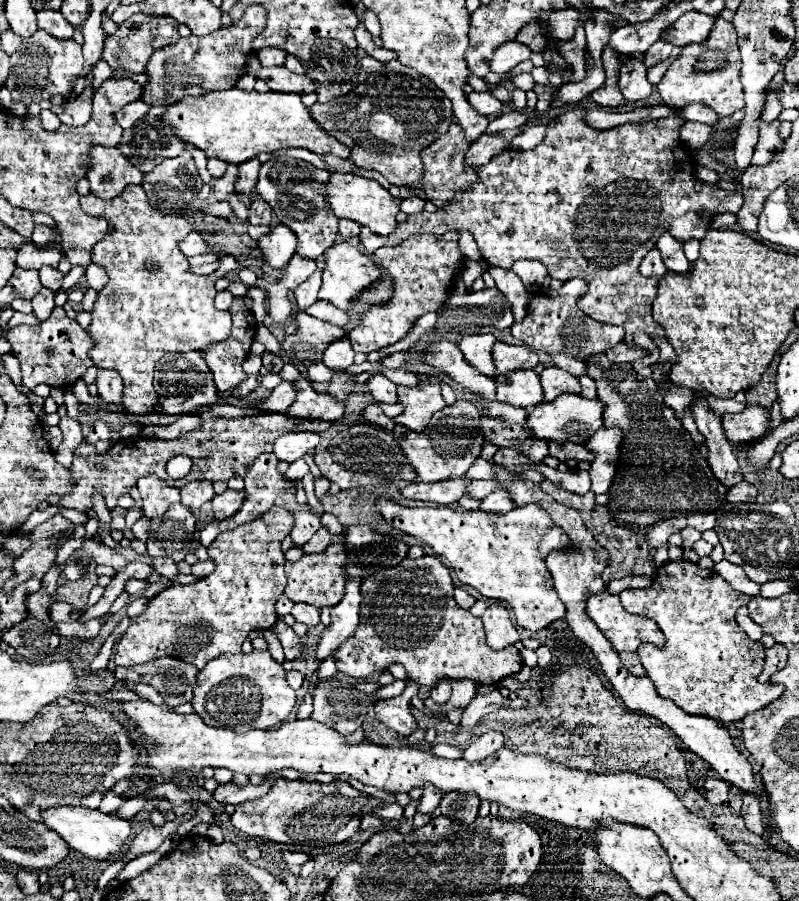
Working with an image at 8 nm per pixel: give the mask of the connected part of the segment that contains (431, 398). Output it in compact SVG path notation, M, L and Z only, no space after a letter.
M427 383L414 388L398 387L398 403L404 407L404 413L394 417L394 421L412 431L424 429L430 423L430 417L446 405L440 385Z

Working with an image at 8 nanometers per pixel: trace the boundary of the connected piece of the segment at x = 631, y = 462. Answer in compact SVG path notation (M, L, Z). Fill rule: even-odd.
M596 355L592 359L586 361L588 365L588 375L596 381L598 385L598 399L604 403L604 427L618 427L622 431L622 445L620 445L620 459L618 459L618 471L614 475L614 483L608 489L608 511L614 517L614 521L624 527L624 529L632 529L632 531L646 531L648 527L664 521L664 519L674 519L674 517L688 517L688 515L696 515L696 513L714 513L716 509L720 509L726 499L724 499L724 485L714 477L714 473L710 471L710 465L706 461L706 457L698 451L698 445L692 441L690 433L682 427L680 419L676 417L676 413L664 403L664 393L660 391L660 387L654 383L652 377L640 377L630 363L612 363L606 359L606 355Z

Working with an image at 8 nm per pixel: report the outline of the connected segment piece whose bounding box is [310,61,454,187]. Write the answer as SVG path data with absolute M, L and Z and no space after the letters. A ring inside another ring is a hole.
M400 61L386 63L384 67L374 71L364 83L356 85L352 93L340 99L330 101L326 105L322 103L312 105L310 113L320 123L320 127L324 127L332 137L336 137L340 143L352 149L350 159L358 167L380 171L392 185L400 185L400 187L420 183L422 173L424 173L424 163L420 161L422 149L426 149L432 141L436 141L436 137L446 133L454 121L452 103L448 101L448 97L432 81L420 79L416 71L404 67Z

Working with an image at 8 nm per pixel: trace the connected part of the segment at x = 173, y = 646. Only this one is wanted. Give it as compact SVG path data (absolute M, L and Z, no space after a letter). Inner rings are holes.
M272 507L262 517L238 525L232 531L224 531L216 537L216 541L210 543L208 553L216 561L216 569L212 575L200 579L192 585L170 585L156 597L152 597L150 607L132 619L128 631L118 639L116 643L116 665L138 665L146 663L164 655L176 655L198 669L204 669L204 665L222 653L240 653L240 647L250 631L254 629L270 629L276 623L276 611L274 603L278 595L284 593L286 575L284 575L284 555L280 549L280 543L284 537L288 537L292 529L292 513L282 507Z

